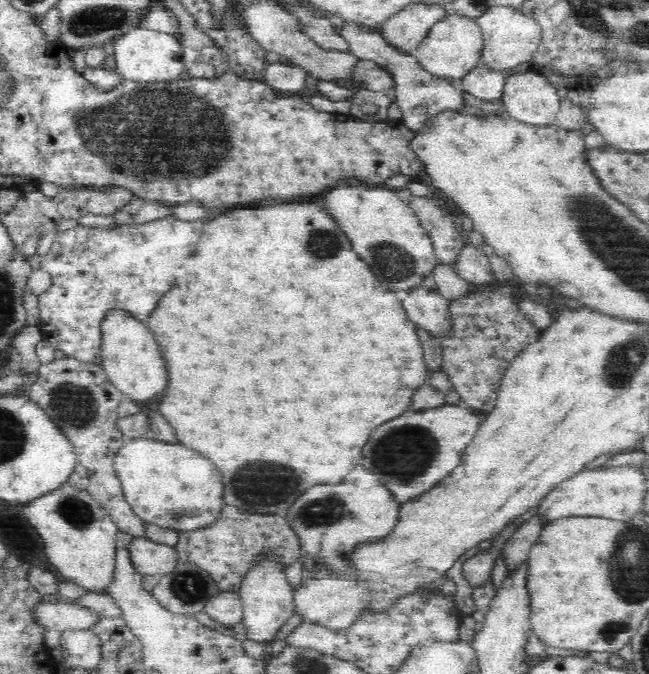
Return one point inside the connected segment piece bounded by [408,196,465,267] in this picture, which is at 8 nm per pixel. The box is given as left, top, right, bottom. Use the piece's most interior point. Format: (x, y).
(442, 228)

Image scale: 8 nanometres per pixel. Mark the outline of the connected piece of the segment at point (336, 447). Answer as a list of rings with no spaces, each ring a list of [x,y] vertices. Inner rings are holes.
[[[278,204],[278,206],[266,206],[266,208],[232,210],[232,212],[218,216],[218,218],[204,224],[202,236],[198,238],[196,250],[190,256],[190,260],[194,260],[194,264],[196,262],[200,264],[202,274],[212,274],[212,270],[216,270],[216,282],[220,288],[224,288],[224,298],[232,298],[232,300],[228,302],[228,306],[224,302],[224,310],[222,310],[218,320],[210,320],[210,316],[208,316],[210,312],[206,312],[206,306],[196,306],[198,304],[198,302],[194,302],[196,294],[182,292],[182,290],[190,290],[190,288],[176,288],[174,286],[160,300],[158,308],[152,312],[148,326],[150,326],[154,338],[160,346],[160,352],[162,352],[166,368],[168,368],[168,380],[170,380],[166,392],[162,394],[162,400],[158,406],[159,413],[176,430],[180,444],[200,452],[204,458],[208,458],[222,472],[226,504],[244,508],[248,512],[260,512],[260,514],[284,512],[302,490],[306,490],[314,484],[338,484],[348,474],[348,470],[352,466],[360,464],[362,446],[370,438],[370,432],[376,426],[380,426],[388,420],[394,420],[402,412],[406,412],[406,408],[410,406],[410,400],[414,396],[414,390],[418,390],[418,386],[426,380],[426,368],[424,368],[425,362],[422,360],[423,350],[420,348],[418,332],[416,332],[414,324],[406,318],[402,304],[396,300],[394,292],[388,288],[386,282],[380,282],[374,276],[374,271],[370,270],[370,266],[366,262],[362,262],[358,258],[358,254],[350,248],[350,240],[346,240],[344,231],[338,226],[336,219],[325,210],[324,206]],[[318,402],[322,402],[322,406],[328,406],[328,408],[322,410],[324,414],[314,416],[314,408],[318,406]]]

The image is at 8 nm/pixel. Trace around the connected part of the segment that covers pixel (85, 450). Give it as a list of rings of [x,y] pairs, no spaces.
[[[67,357],[52,360],[48,364],[39,364],[36,380],[27,387],[26,394],[28,401],[42,409],[42,413],[71,442],[77,465],[91,469],[92,476],[88,481],[87,491],[116,523],[118,530],[133,539],[146,539],[143,521],[126,502],[121,482],[113,469],[113,460],[127,440],[117,424],[120,418],[118,406],[124,401],[124,397],[107,379],[100,362],[85,363]]]

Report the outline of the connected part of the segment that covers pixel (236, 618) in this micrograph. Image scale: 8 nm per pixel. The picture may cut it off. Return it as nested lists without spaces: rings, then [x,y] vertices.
[[[220,592],[215,596],[210,594],[201,611],[212,622],[226,624],[226,626],[236,625],[241,622],[242,618],[242,603],[239,593]]]

